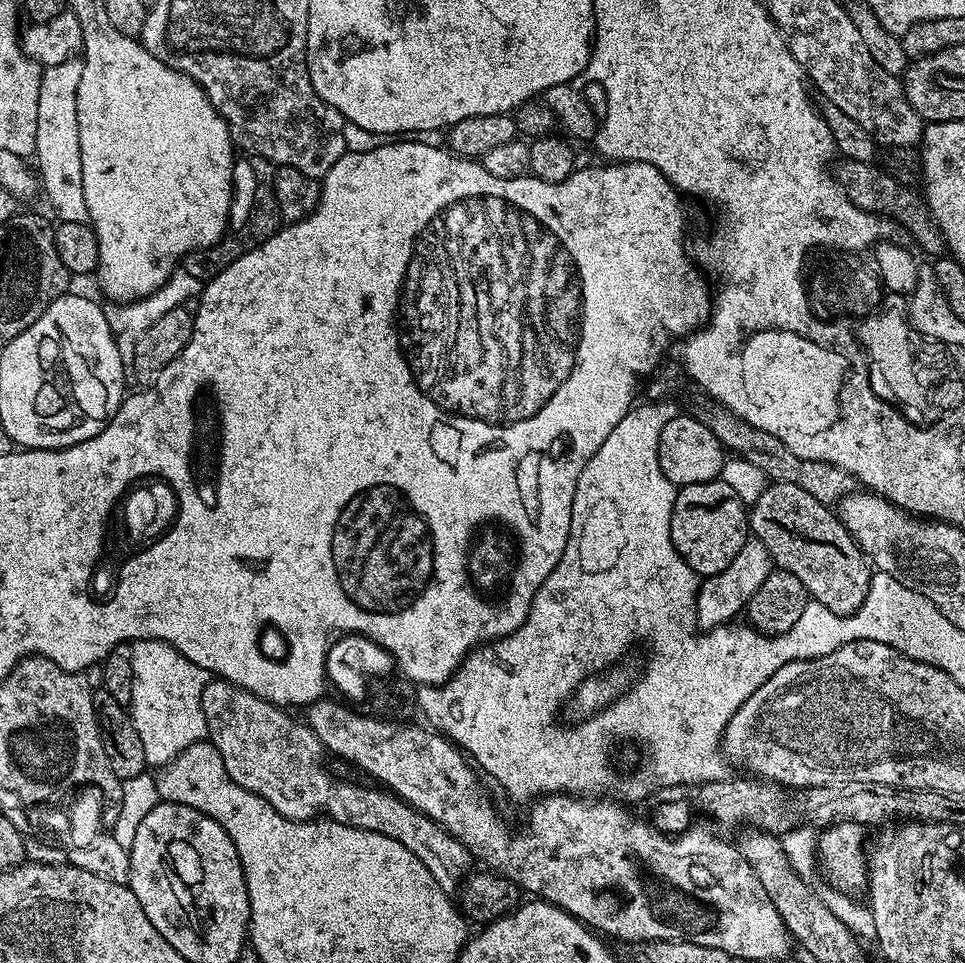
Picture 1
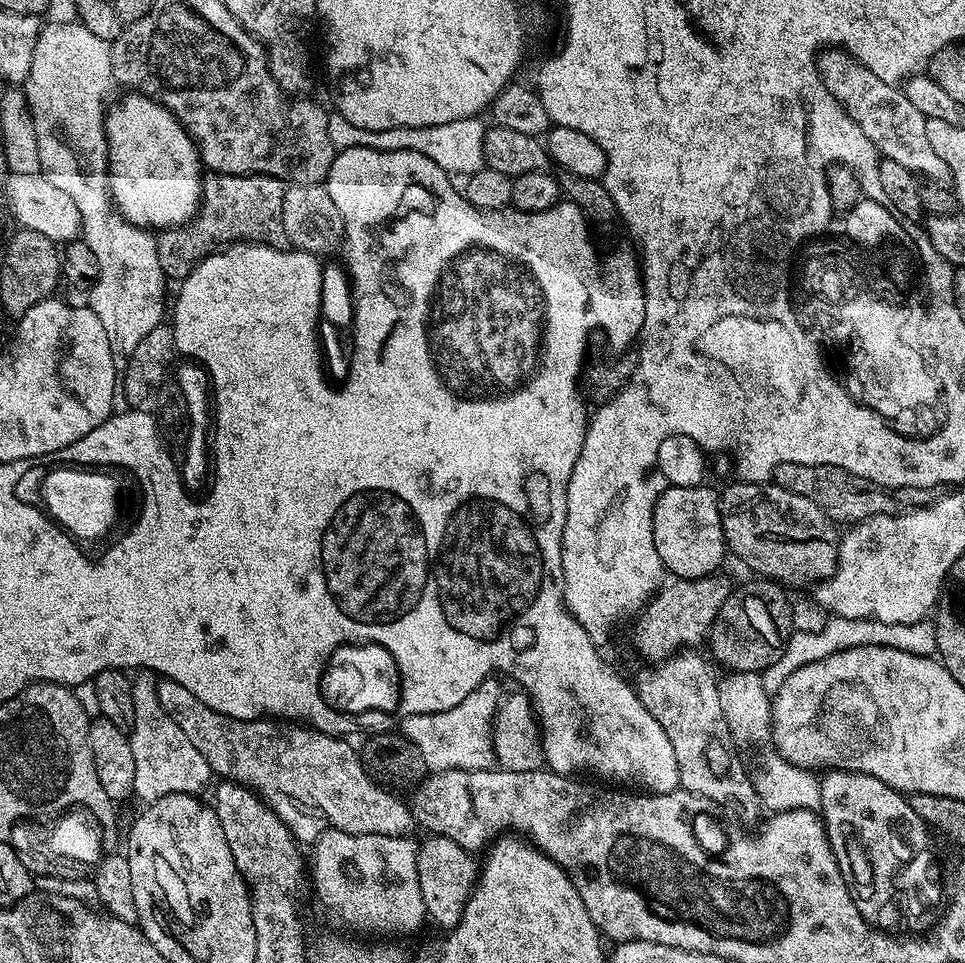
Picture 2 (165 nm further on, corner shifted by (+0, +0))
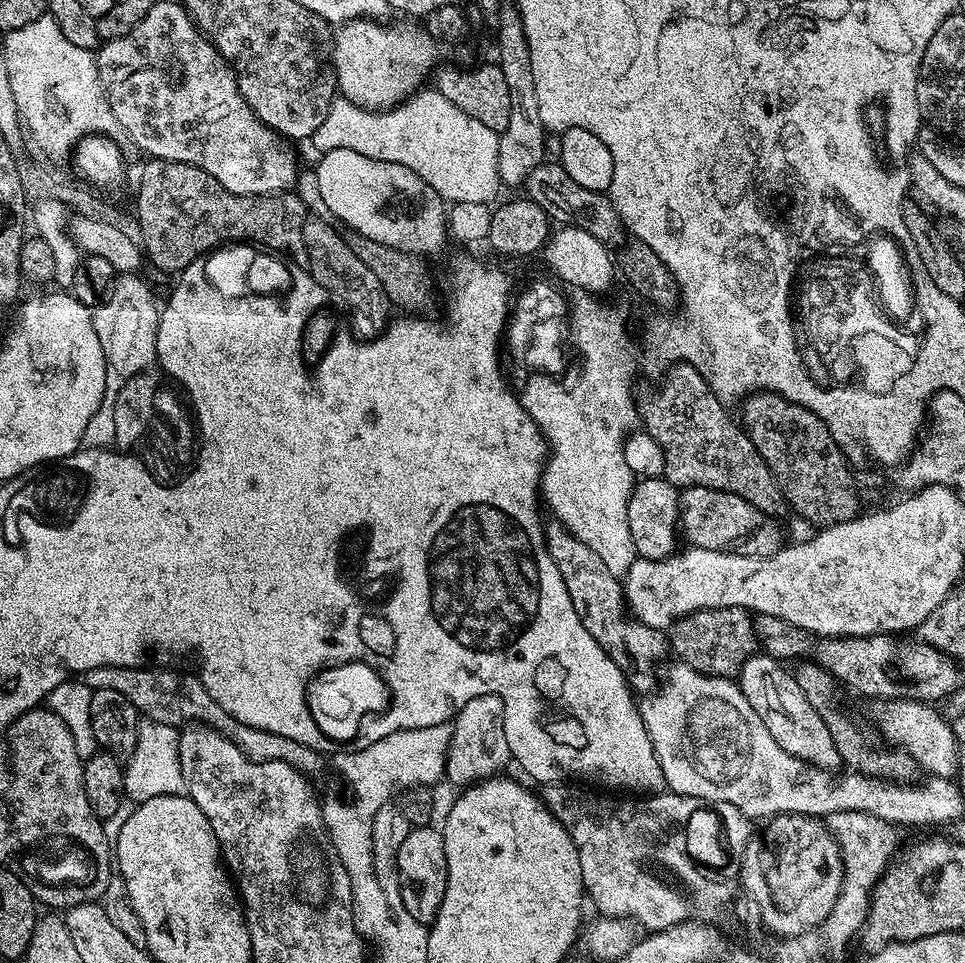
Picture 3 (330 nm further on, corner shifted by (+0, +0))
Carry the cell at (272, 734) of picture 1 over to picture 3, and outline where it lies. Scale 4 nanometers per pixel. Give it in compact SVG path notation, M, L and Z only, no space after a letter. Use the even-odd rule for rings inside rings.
M153 666L151 668L95 668L83 673L84 683L89 684L92 690L118 690L125 698L130 698L130 702L136 707L141 717L162 722L173 726L183 725L185 722L195 722L205 724L208 728L213 728L216 732L226 737L246 758L257 760L258 762L272 762L278 760L294 766L300 772L313 774L320 768L320 752L310 750L294 738L282 738L282 734L270 734L266 730L258 730L254 726L246 726L238 722L214 698L210 698L210 690L202 686L202 682L184 670L173 670L172 668L161 668Z

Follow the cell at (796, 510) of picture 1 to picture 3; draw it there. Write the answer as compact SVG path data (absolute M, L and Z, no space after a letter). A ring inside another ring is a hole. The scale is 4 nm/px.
M706 486L685 488L680 492L679 531L693 548L718 550L743 556L772 556L785 547L784 532L777 521L767 516L758 506L750 506L746 498Z

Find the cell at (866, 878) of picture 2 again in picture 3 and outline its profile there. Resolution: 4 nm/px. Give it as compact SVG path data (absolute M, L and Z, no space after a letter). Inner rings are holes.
M757 654L751 656L742 666L738 683L746 702L754 706L754 714L762 718L766 730L774 737L774 742L786 750L803 764L812 764L816 768L836 770L841 767L838 746L834 746L834 738L830 738L830 730L826 730L826 722L818 718L818 710L810 706L806 694L802 694L802 686L798 686L795 675L788 672L781 661L773 656Z

